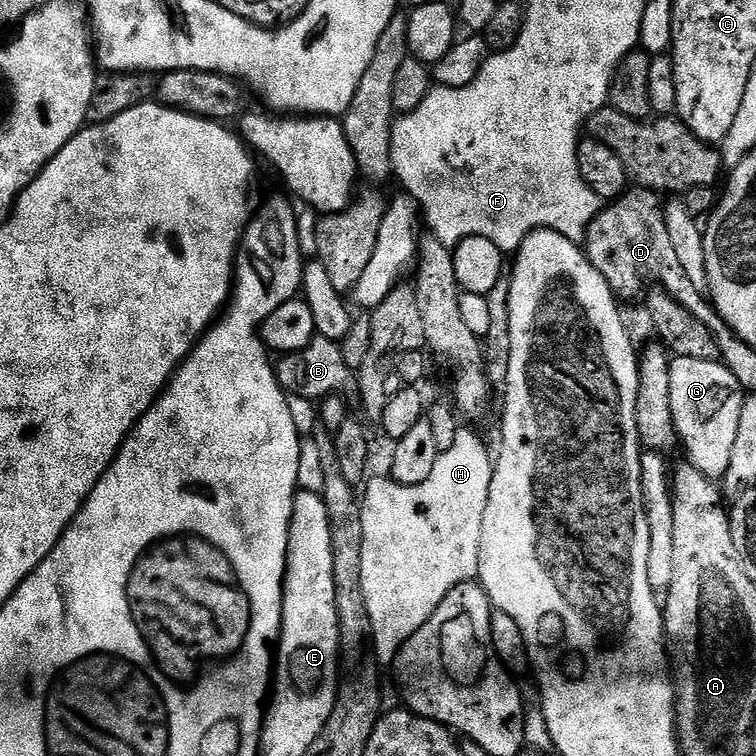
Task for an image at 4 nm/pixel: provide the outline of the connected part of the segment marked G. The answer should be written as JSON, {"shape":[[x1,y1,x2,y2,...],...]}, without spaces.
{"shape":[[675,357,670,370,671,413,674,416,679,439,688,440,687,459,700,472,727,473,728,455,734,450,738,434,739,415,745,393,721,361,705,362,702,359]]}

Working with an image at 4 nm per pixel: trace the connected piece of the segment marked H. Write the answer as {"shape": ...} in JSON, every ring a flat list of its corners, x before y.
{"shape":[[462,426,454,438,454,446,450,450,440,453,440,457,434,462,434,470,430,470,430,478,421,484,397,484,392,487,392,504,367,504,361,503,362,510,362,594,366,594,366,610,370,610,370,622,372,623,372,642,376,659,381,665,395,661,400,655,400,648,410,637,421,628,438,610,442,598,467,580,476,580,480,575,480,543,482,542,482,514,486,514,486,502,490,498,490,482,492,481,492,470,494,467,493,453,488,453,484,440,476,432,471,432,468,426]]}

